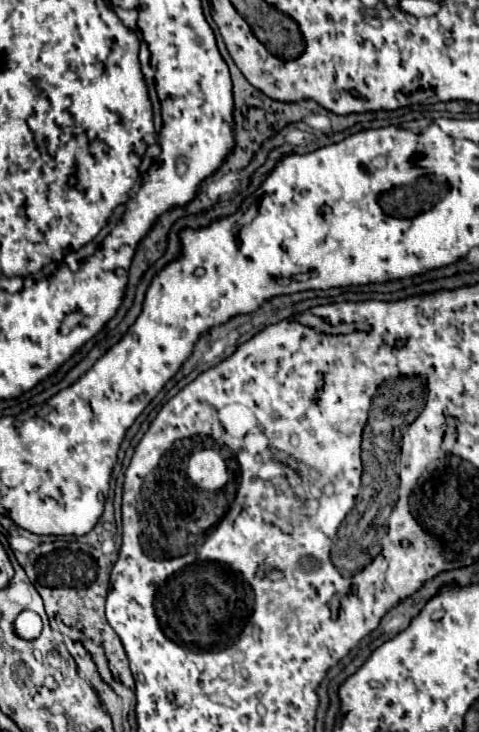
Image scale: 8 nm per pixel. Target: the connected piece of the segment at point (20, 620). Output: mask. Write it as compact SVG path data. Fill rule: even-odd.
M21 612L15 620L15 634L23 640L35 640L41 632L41 618L35 612Z

